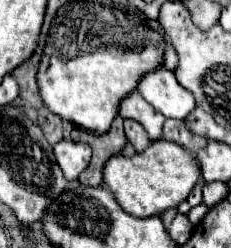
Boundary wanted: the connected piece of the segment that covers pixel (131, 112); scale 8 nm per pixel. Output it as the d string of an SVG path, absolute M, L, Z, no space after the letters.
M133 92L129 96L129 100L125 100L121 104L119 114L125 116L125 118L131 118L135 122L139 122L145 128L145 132L147 132L147 136L149 136L151 142L161 138L165 116L159 114L151 104L147 104L139 92Z

